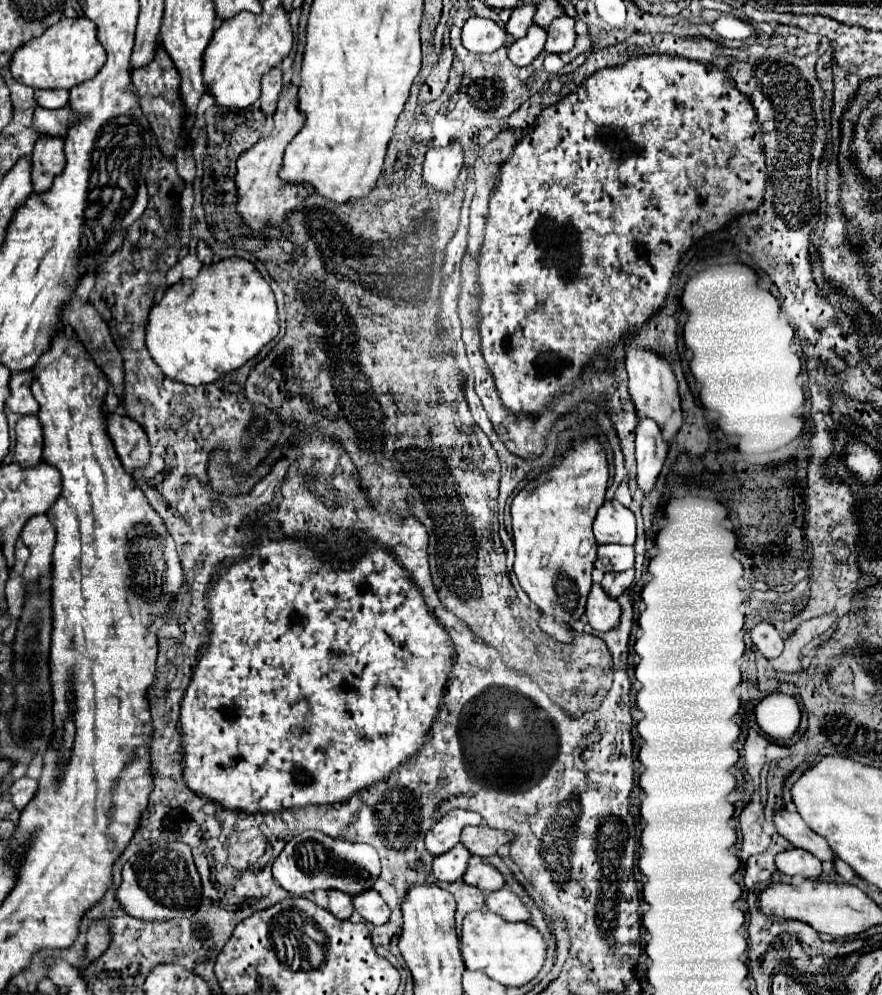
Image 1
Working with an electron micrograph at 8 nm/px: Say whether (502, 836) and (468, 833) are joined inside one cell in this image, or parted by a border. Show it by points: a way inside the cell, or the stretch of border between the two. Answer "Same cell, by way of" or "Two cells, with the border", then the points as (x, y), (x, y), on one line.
Same cell, by way of (471, 835)

